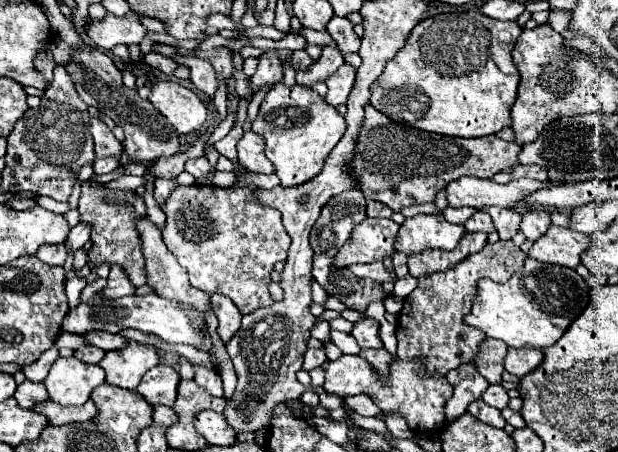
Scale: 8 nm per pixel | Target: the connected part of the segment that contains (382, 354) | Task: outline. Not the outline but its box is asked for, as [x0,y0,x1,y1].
[360,347,392,371]

